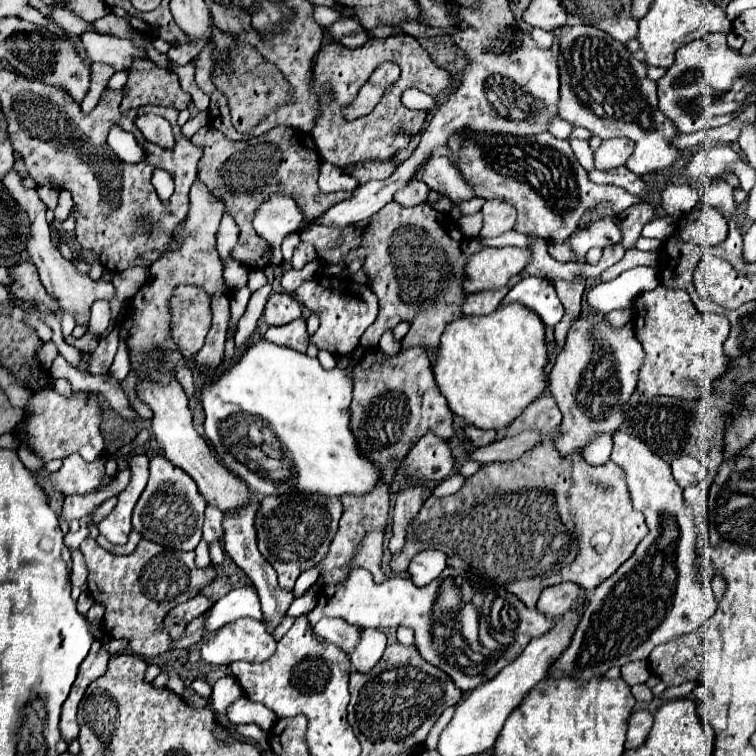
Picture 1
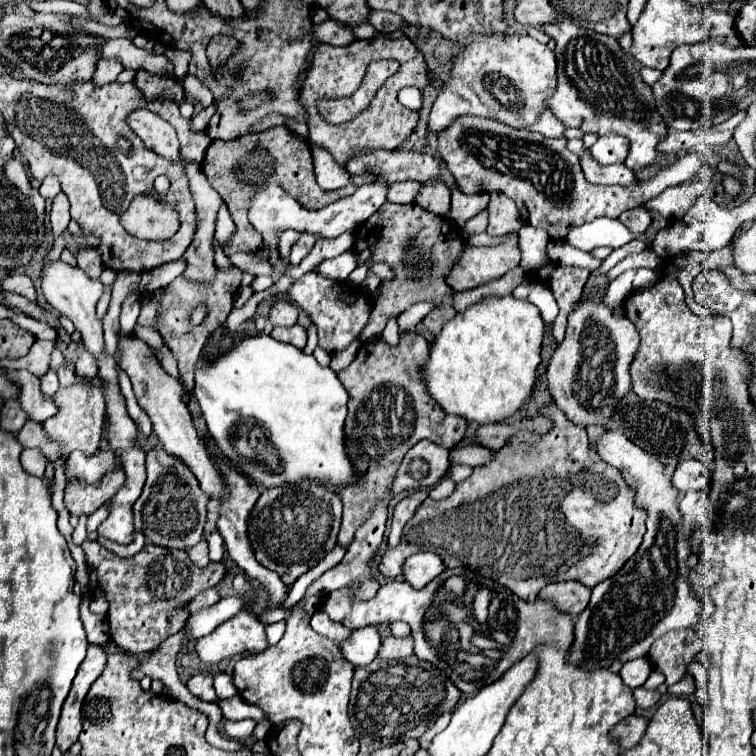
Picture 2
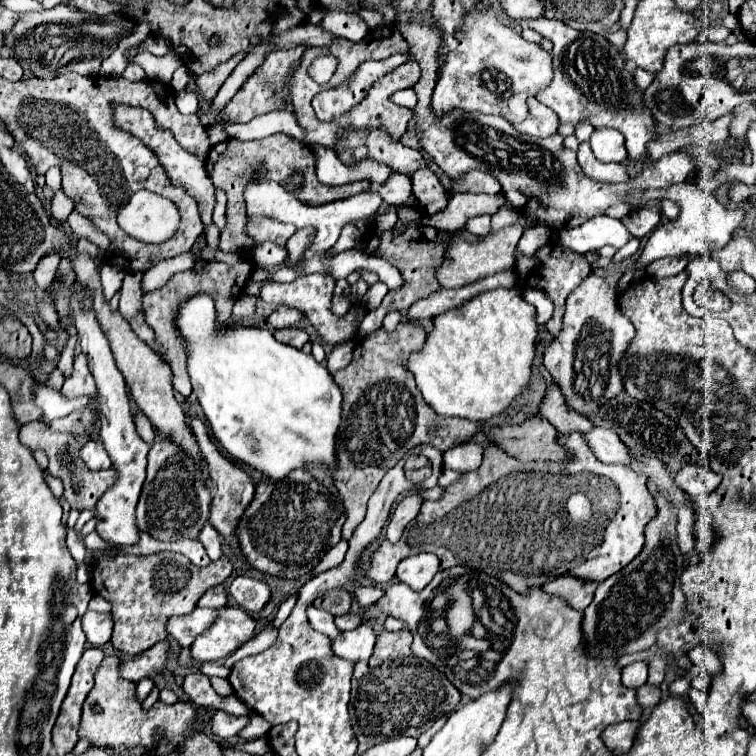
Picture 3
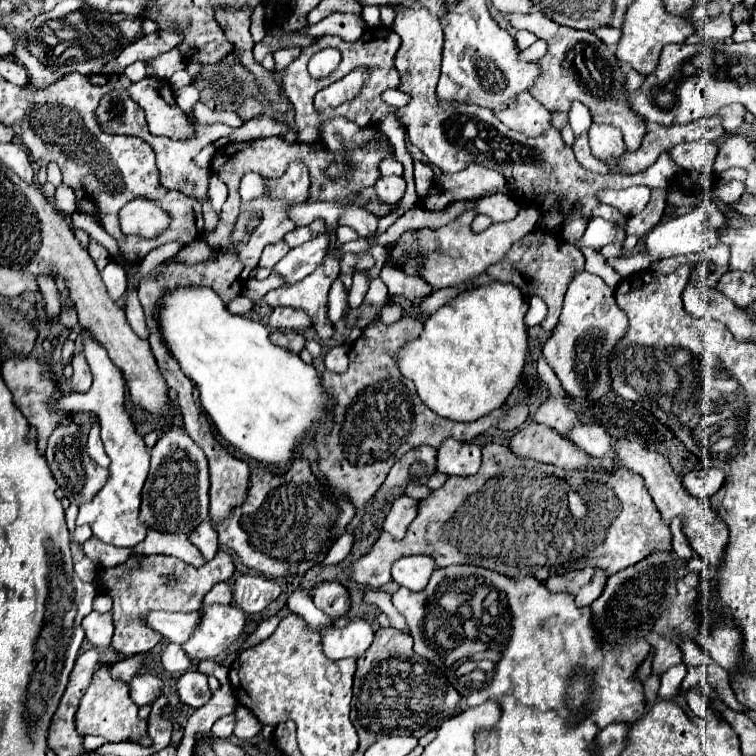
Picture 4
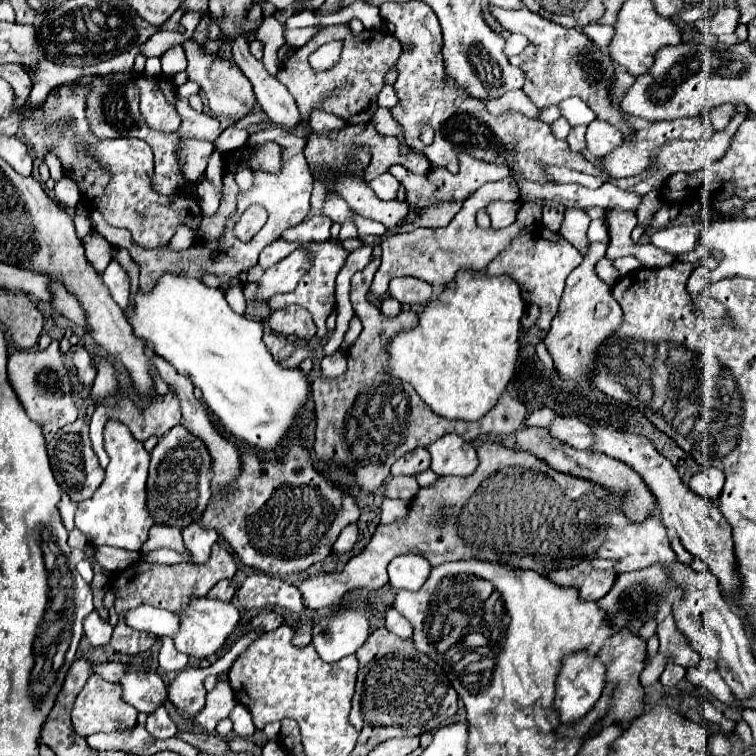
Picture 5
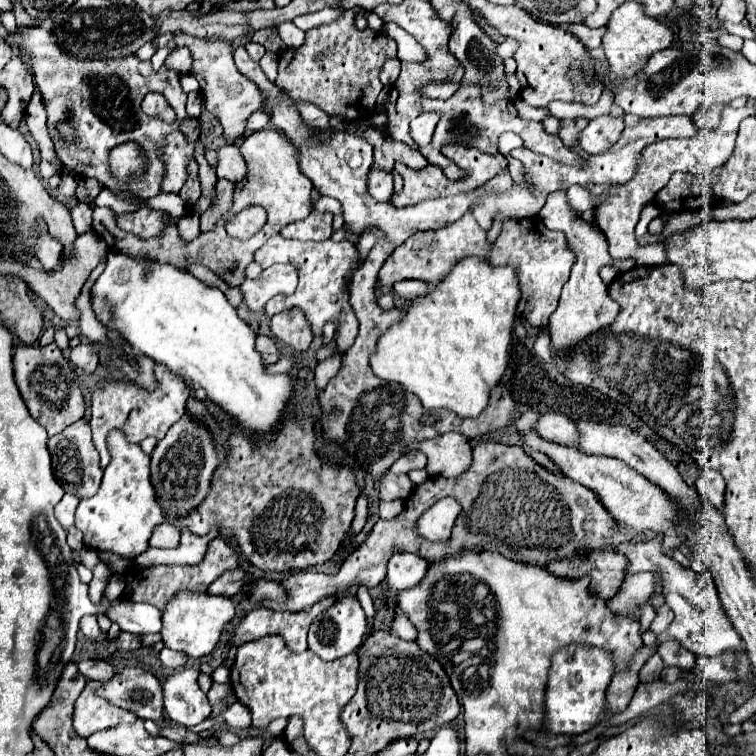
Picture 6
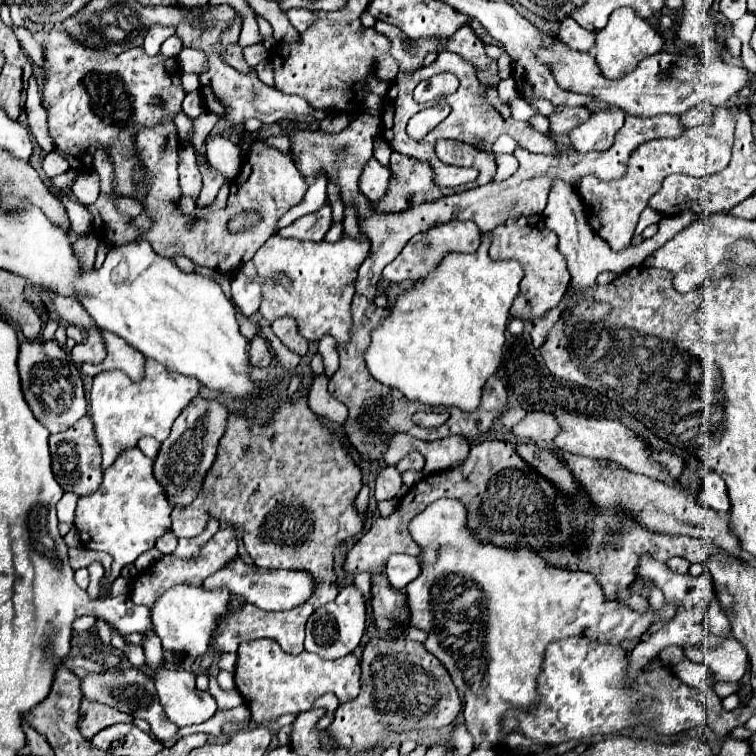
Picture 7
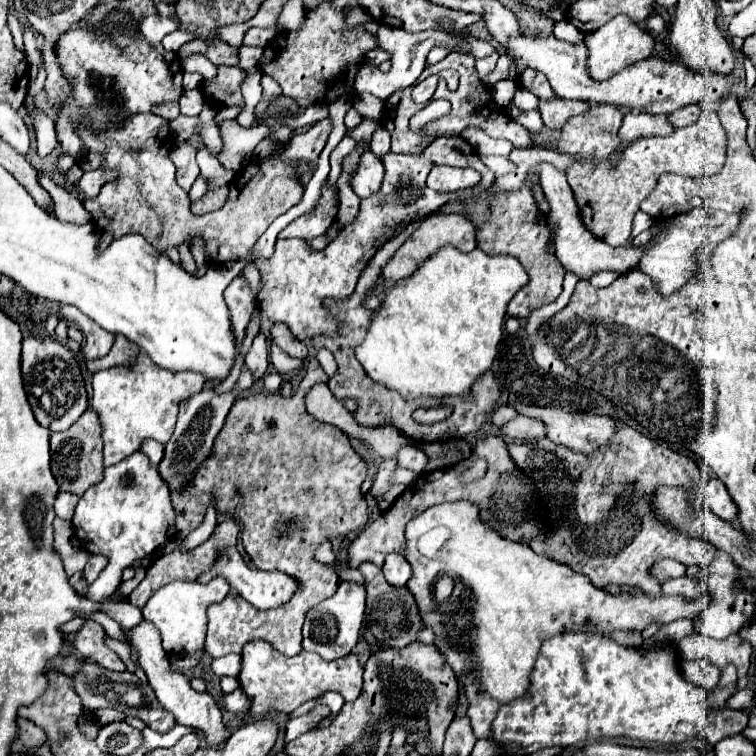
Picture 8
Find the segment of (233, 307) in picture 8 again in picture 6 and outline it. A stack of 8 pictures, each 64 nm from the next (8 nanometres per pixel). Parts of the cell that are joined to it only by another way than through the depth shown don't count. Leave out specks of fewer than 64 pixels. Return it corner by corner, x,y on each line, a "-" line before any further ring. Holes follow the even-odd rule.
274,264
256,280
244,280
240,290
244,294
244,304
250,310
262,310
266,302
276,294
292,294
298,284
298,270
294,264

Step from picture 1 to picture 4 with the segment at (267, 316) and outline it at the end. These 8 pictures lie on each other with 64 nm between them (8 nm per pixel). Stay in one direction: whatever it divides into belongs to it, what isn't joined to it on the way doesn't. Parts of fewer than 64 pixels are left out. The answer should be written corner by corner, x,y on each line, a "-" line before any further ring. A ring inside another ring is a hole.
274,308
270,316
270,326
274,330
302,330
310,324
312,322
308,320
308,314
296,308

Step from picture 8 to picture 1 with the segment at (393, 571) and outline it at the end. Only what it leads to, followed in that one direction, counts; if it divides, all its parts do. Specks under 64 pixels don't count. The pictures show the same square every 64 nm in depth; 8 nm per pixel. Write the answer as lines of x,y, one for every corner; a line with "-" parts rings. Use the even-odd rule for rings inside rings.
424,550
424,552
420,552
412,558
412,564
410,564
408,572
410,572
412,582
416,582
416,586
426,586
434,578
438,578
444,568
446,568
444,552

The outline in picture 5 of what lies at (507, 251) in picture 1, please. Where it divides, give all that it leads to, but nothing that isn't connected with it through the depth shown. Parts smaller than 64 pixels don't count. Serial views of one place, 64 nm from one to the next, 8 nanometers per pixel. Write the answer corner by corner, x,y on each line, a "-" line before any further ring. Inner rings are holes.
512,176
500,180
500,182
489,182
480,187
472,196
466,199
462,204
462,210
452,218
452,222
444,228
416,228
412,232
404,232
404,234
394,234
385,236
385,227
372,220
372,218
364,218
356,212
352,212
346,204
346,200
342,200
340,196
330,194
326,198
326,204
322,208
324,214
330,216
332,222
344,224
346,220
352,220
358,228
358,234
362,237
375,235
382,236
382,264
374,276
370,294
374,298
384,298
384,294
388,292
388,282
394,276
414,276
420,278
428,284
432,284
434,288
442,290
444,286
448,286
450,282
454,282
456,274
460,270
470,270
470,272
482,272
486,270
486,266
516,238
520,236
528,226
532,226
536,220
542,220
542,204
540,202
528,202
520,208
514,224
510,224
508,228
488,228
488,230
480,230
474,222
474,216
478,210
485,208
490,200
500,199
504,201
513,201
520,198
520,188
516,184
516,180

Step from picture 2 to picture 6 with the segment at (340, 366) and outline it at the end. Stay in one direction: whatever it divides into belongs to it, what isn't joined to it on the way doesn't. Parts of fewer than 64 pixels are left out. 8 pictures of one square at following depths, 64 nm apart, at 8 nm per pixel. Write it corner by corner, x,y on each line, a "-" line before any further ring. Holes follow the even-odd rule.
342,354
322,360
322,362
316,366
316,378
314,378
316,388
324,388
324,384
328,384
328,380
334,378
334,376
340,372
340,366
342,366

